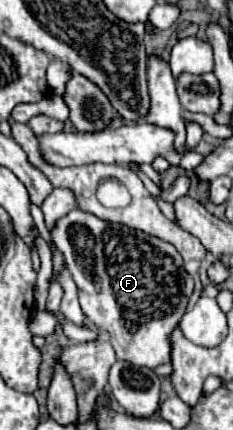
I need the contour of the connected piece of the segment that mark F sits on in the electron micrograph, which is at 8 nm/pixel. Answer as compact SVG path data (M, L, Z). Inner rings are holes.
M70 210L64 218L60 218L52 230L52 240L64 254L66 266L80 290L80 306L84 316L108 336L116 356L144 368L156 368L170 362L170 334L186 314L188 300L194 292L194 278L184 270L178 250L142 230L106 222L82 210Z

